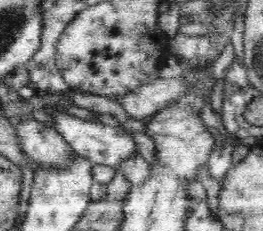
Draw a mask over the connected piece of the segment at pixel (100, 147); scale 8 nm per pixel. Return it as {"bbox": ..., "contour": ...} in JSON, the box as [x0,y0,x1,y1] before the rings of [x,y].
{"bbox":[46,108,137,167],"contour":[[[63,108],[46,109],[55,122],[55,129],[66,139],[68,145],[72,147],[73,154],[84,155],[92,159],[95,164],[114,167],[120,166],[120,162],[132,158],[137,154],[136,141],[131,140],[129,134],[126,134],[123,127],[112,127],[99,122],[90,122],[76,118]]]}

